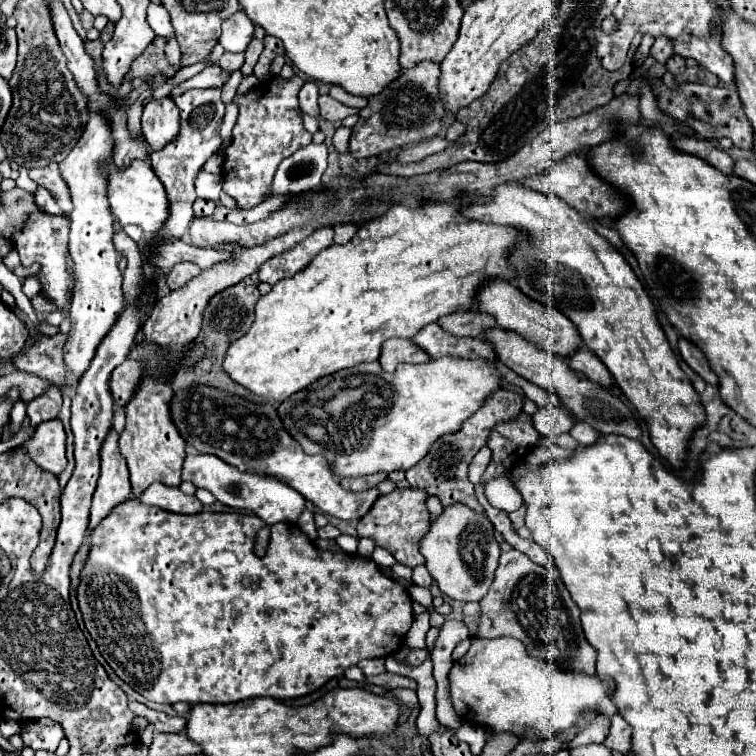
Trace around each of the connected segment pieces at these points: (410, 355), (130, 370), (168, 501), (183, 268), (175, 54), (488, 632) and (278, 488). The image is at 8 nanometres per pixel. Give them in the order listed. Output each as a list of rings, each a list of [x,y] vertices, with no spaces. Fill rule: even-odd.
[[[387,339],[383,343],[383,353],[379,357],[379,363],[385,371],[393,373],[399,363],[425,363],[431,361],[431,357],[421,351],[411,339]]]
[[[127,359],[123,365],[117,367],[111,375],[111,393],[117,407],[125,407],[127,401],[133,397],[133,391],[137,391],[141,379],[145,377],[145,367],[141,361]]]
[[[153,483],[141,497],[141,503],[145,505],[155,505],[159,509],[171,511],[171,513],[181,513],[181,515],[195,515],[203,511],[203,503],[197,497],[185,495],[177,487],[169,487],[163,483]]]
[[[177,263],[169,273],[165,283],[169,285],[169,289],[181,289],[189,279],[193,279],[201,269],[195,263]]]
[[[169,37],[167,43],[165,43],[165,55],[169,59],[169,63],[173,63],[175,67],[179,67],[179,57],[181,57],[181,51],[179,51],[179,45],[175,41],[175,37]]]
[[[511,549],[509,553],[501,555],[499,567],[495,571],[495,581],[479,605],[481,621],[477,637],[509,635],[519,639],[533,657],[551,659],[557,665],[573,671],[595,671],[597,653],[583,635],[579,619],[581,611],[565,589],[559,571],[547,571],[521,551]]]
[[[187,455],[183,465],[183,481],[191,481],[195,487],[207,489],[223,505],[229,505],[233,509],[253,511],[255,515],[265,519],[267,525],[279,523],[279,521],[293,523],[305,509],[305,499],[297,491],[293,491],[287,483],[281,483],[279,479],[273,479],[267,475],[239,471],[237,467],[229,463],[215,459],[213,455]]]

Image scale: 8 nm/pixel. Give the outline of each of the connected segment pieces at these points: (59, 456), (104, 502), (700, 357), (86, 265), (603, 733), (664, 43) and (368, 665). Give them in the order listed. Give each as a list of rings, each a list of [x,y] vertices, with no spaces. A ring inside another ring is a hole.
[[[59,419],[41,423],[33,431],[33,437],[25,443],[25,447],[31,453],[33,461],[53,475],[59,475],[67,467],[65,429]]]
[[[111,429],[101,447],[101,477],[93,495],[89,529],[93,529],[109,511],[131,497],[129,471],[123,455],[119,453],[119,435]]]
[[[679,339],[679,353],[681,353],[681,357],[685,359],[685,363],[697,373],[697,375],[701,375],[709,385],[717,385],[717,375],[711,371],[711,367],[709,367],[709,363],[707,363],[707,359],[705,359],[705,355],[701,353],[701,349],[699,347],[695,347],[693,343],[689,343],[687,339]]]
[[[93,111],[89,115],[89,123],[85,127],[83,137],[79,139],[79,143],[73,147],[73,151],[59,163],[61,169],[61,177],[67,181],[69,189],[71,189],[71,199],[73,199],[73,213],[71,213],[71,233],[69,233],[69,251],[71,257],[75,261],[75,293],[71,299],[71,331],[69,331],[69,339],[63,347],[63,359],[67,365],[67,381],[65,387],[69,391],[73,391],[73,387],[77,387],[81,375],[89,369],[89,363],[93,359],[93,353],[99,347],[99,341],[111,331],[113,323],[119,319],[121,311],[125,309],[125,297],[121,291],[121,283],[123,283],[123,275],[117,267],[119,263],[119,255],[113,247],[113,215],[109,211],[109,201],[107,201],[107,165],[113,161],[113,131],[109,129],[109,119],[105,119],[105,115],[101,115],[99,111]]]
[[[597,715],[593,721],[589,721],[589,727],[585,727],[583,731],[579,731],[573,737],[571,747],[589,745],[589,743],[603,743],[607,735],[609,735],[609,719],[605,715]]]
[[[659,37],[659,39],[655,39],[655,43],[653,43],[653,47],[651,47],[651,53],[649,53],[655,61],[667,61],[671,55],[673,55],[673,49],[671,49],[671,41],[667,39],[667,37]]]
[[[365,659],[365,661],[359,661],[359,669],[365,673],[365,677],[379,675],[379,673],[385,671],[383,659]]]

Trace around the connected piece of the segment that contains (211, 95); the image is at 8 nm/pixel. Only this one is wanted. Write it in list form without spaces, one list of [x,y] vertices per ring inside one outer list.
[[[191,89],[183,95],[173,97],[173,103],[181,111],[181,129],[169,145],[151,153],[151,167],[165,185],[167,197],[171,201],[171,215],[165,223],[165,229],[157,235],[161,239],[181,239],[183,233],[189,229],[189,223],[193,219],[193,203],[197,199],[195,177],[203,169],[205,161],[221,147],[219,129],[225,115],[225,105],[221,103],[221,89]]]

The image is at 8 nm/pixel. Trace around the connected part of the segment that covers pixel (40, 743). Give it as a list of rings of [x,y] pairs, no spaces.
[[[25,721],[23,731],[21,731],[21,739],[33,751],[37,751],[37,749],[55,751],[63,737],[65,737],[65,731],[57,723],[51,727],[35,727],[35,721]]]

